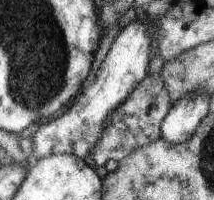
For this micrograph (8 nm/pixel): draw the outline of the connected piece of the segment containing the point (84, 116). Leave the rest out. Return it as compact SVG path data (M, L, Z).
M137 18L119 30L93 84L85 88L83 95L79 95L63 115L36 128L32 136L33 155L36 159L49 154L69 154L86 162L90 160L92 147L97 145L101 130L104 130L104 123L116 109L116 105L119 105L133 86L147 74L147 63L151 57L149 46L153 36L151 30L148 22L139 21Z

